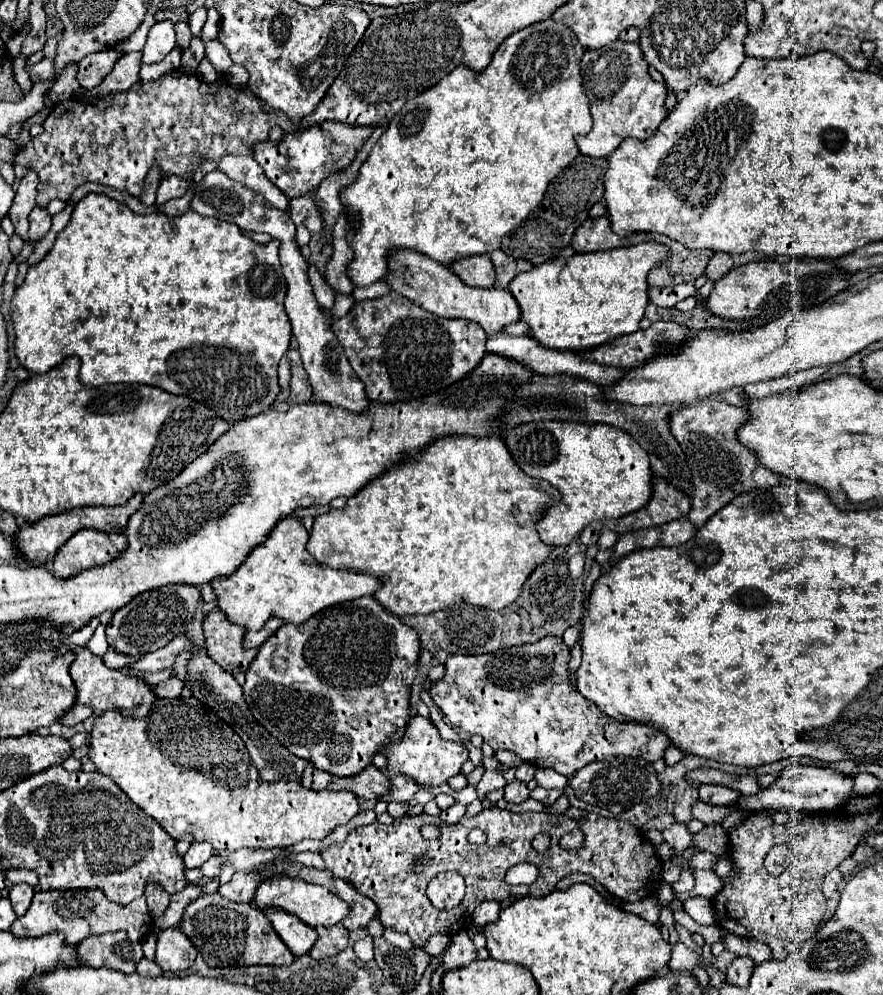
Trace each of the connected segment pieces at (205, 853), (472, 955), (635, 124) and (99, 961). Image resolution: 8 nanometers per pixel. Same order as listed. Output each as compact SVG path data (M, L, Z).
M193 843L183 857L183 865L185 869L201 867L211 855L213 855L213 847L209 843Z
M461 931L459 935L453 935L451 947L443 955L443 969L445 971L461 969L461 967L467 967L469 963L473 963L475 959L477 959L477 949L475 949L473 941L467 937L467 933Z
M617 39L609 43L609 47L585 51L581 59L581 77L593 115L593 129L587 135L577 137L577 145L585 157L609 157L627 137L645 141L667 117L667 89L663 83L651 79L639 43Z
M125 931L91 935L79 943L79 957L91 967L107 967L121 973L135 973L137 963L143 959L139 943L131 943Z

